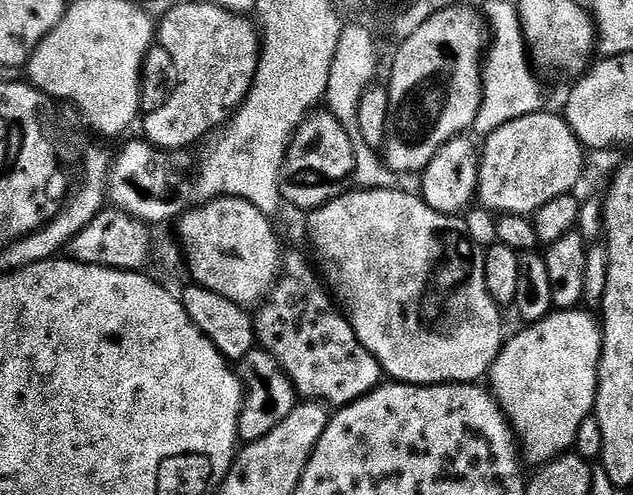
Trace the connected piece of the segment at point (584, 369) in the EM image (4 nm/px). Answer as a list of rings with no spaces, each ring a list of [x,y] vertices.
[[[575,309],[573,311],[553,310],[546,315],[538,323],[531,323],[519,335],[514,335],[505,340],[502,344],[502,351],[496,357],[496,361],[490,367],[490,374],[488,376],[488,387],[492,392],[498,404],[501,405],[502,411],[506,415],[506,420],[509,421],[511,427],[514,429],[517,442],[520,444],[521,454],[524,456],[527,464],[541,465],[555,459],[556,456],[569,452],[573,448],[576,441],[576,433],[580,429],[580,425],[585,419],[591,418],[594,409],[594,400],[598,398],[598,366],[602,360],[602,328],[599,320],[594,319],[590,315],[591,312],[586,309]]]

